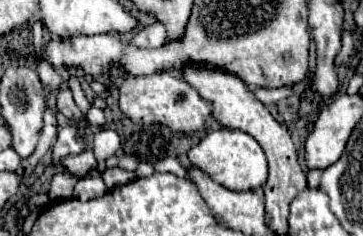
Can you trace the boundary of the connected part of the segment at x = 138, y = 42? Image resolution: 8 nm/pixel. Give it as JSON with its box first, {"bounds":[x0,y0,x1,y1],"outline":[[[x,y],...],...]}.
{"bounds":[131,22,167,48],"outline":[[[155,22],[153,26],[137,30],[131,42],[139,48],[159,48],[167,42],[167,30],[161,22]]]}

